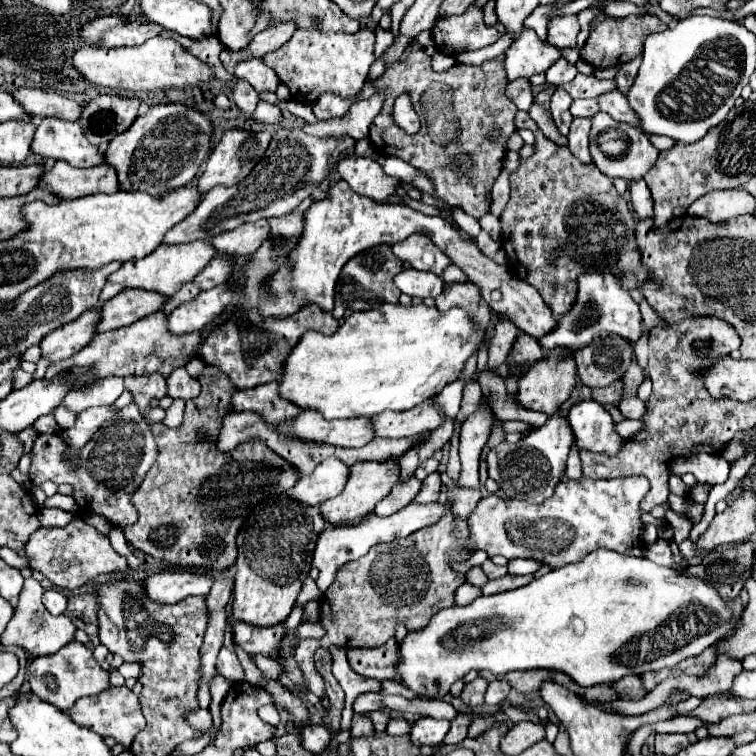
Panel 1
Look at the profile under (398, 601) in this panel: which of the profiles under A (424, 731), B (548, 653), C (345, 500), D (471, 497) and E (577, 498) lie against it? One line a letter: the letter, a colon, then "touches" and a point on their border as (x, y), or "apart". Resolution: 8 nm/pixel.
A: apart
B: touches (430, 617)
C: apart
D: touches (454, 512)
E: touches (469, 534)

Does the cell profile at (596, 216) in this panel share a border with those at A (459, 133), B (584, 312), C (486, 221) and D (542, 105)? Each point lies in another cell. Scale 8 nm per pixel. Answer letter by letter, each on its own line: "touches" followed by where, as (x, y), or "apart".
A: touches (514, 120)
B: touches (575, 294)
C: touches (500, 229)
D: touches (542, 132)

